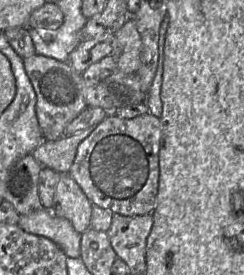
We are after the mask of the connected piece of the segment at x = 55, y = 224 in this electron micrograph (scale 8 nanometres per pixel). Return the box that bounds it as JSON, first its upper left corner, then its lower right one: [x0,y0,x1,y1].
[17,208,81,257]

